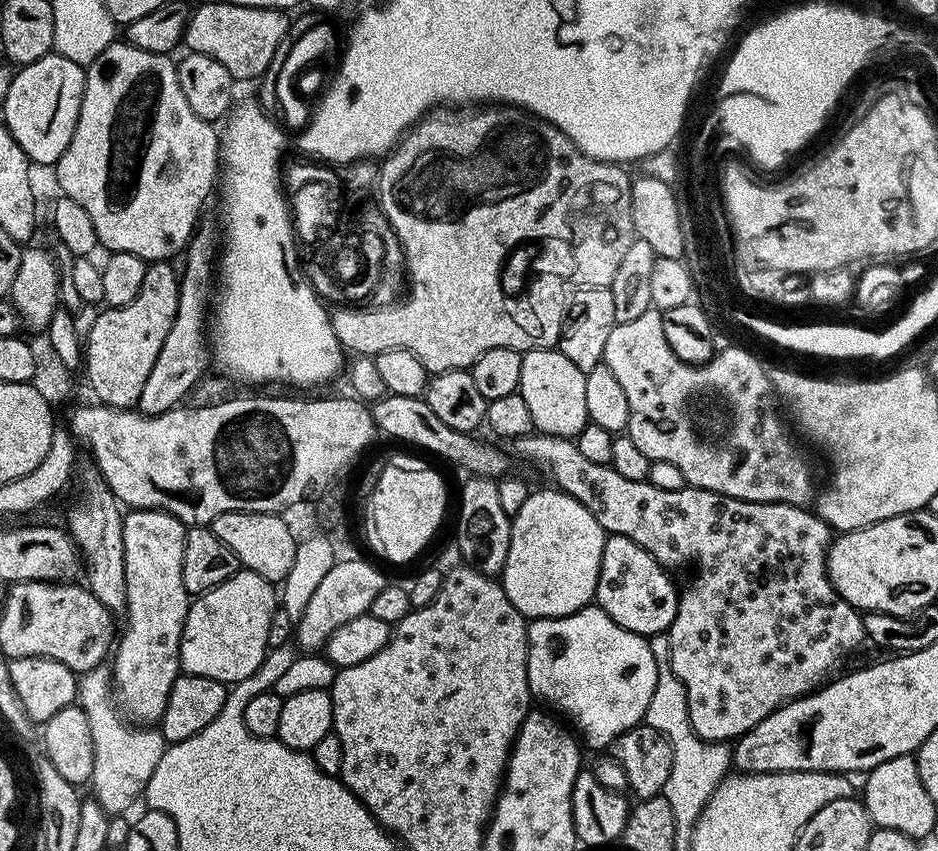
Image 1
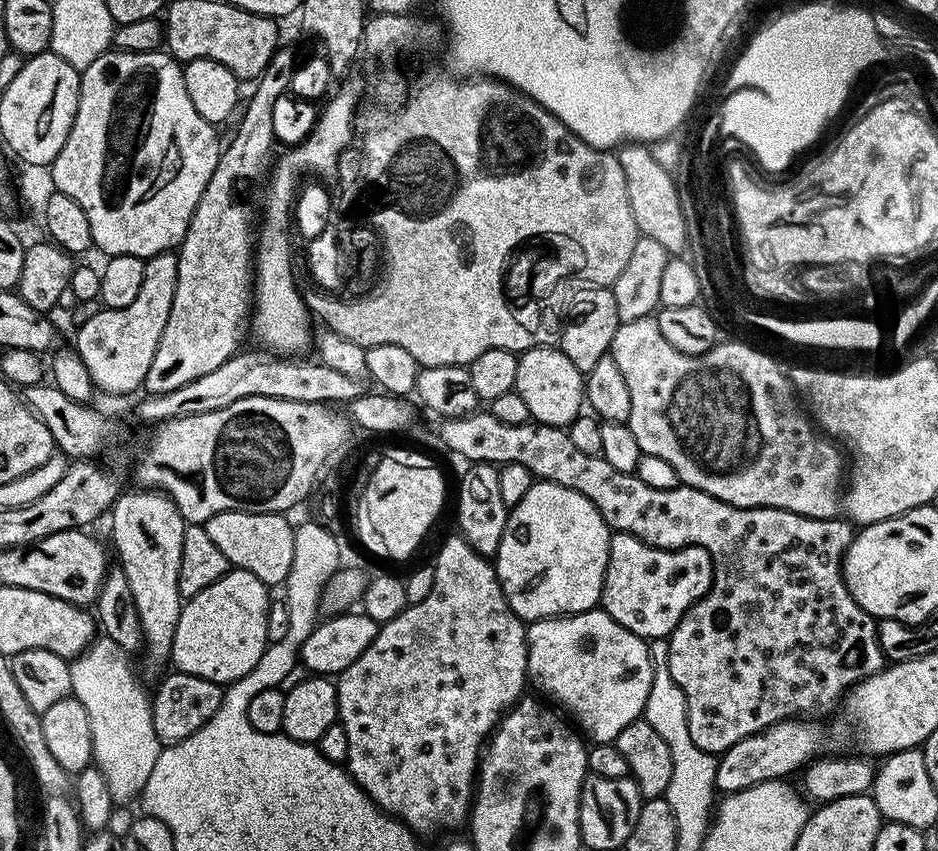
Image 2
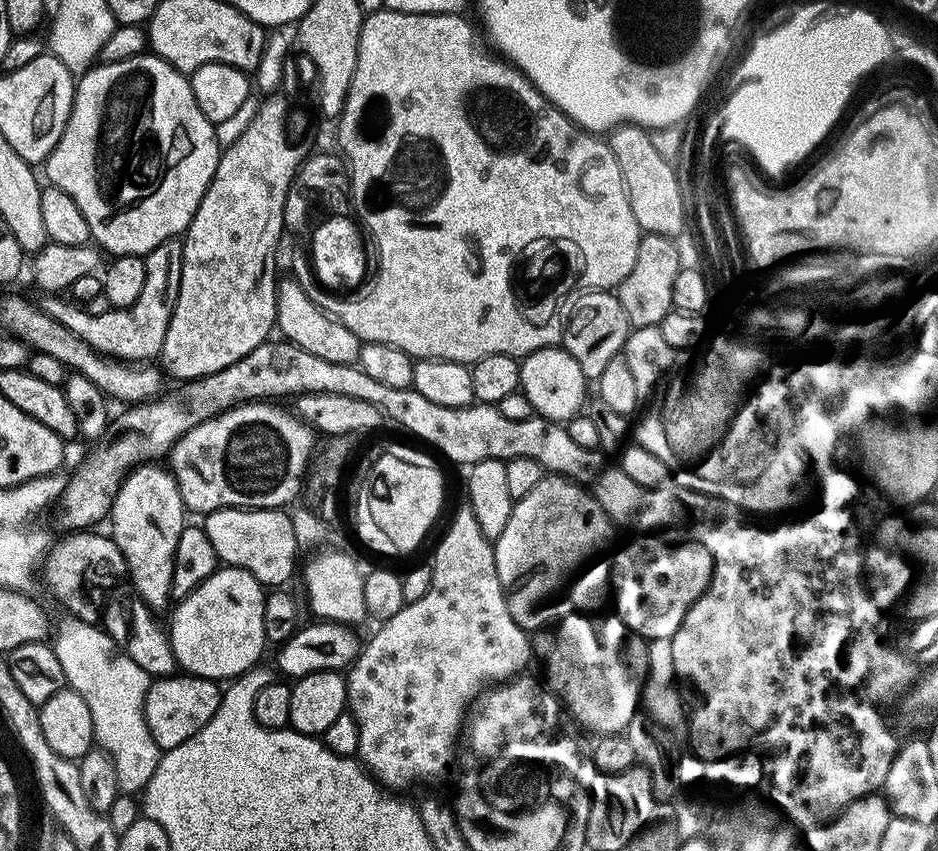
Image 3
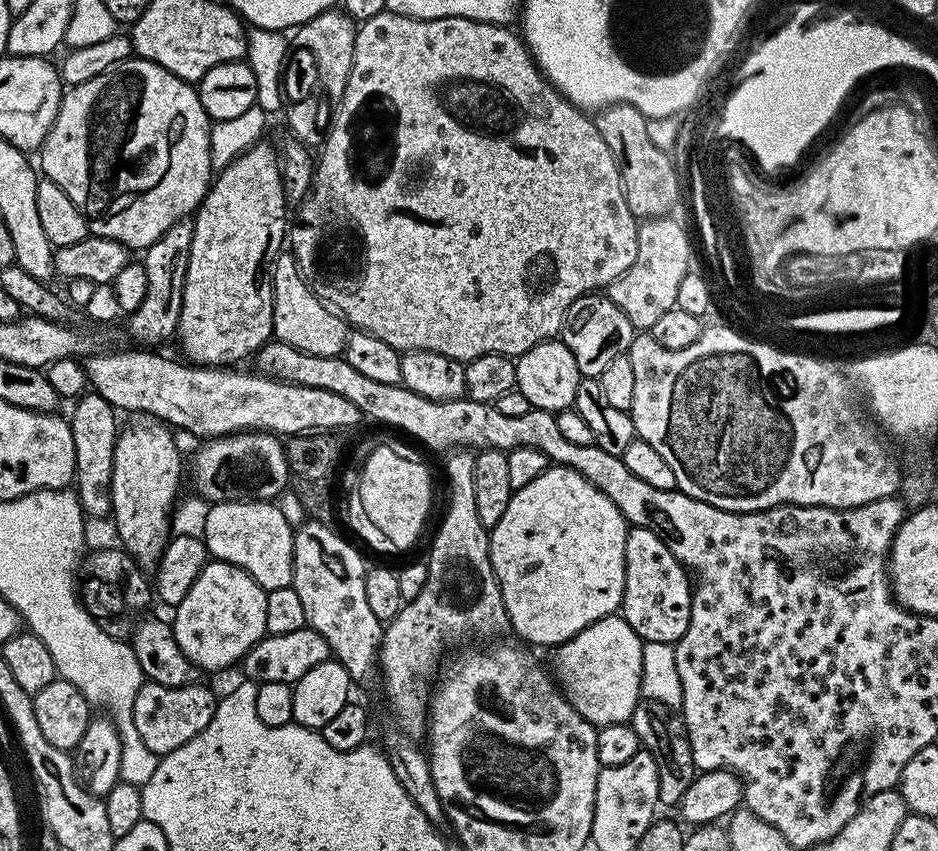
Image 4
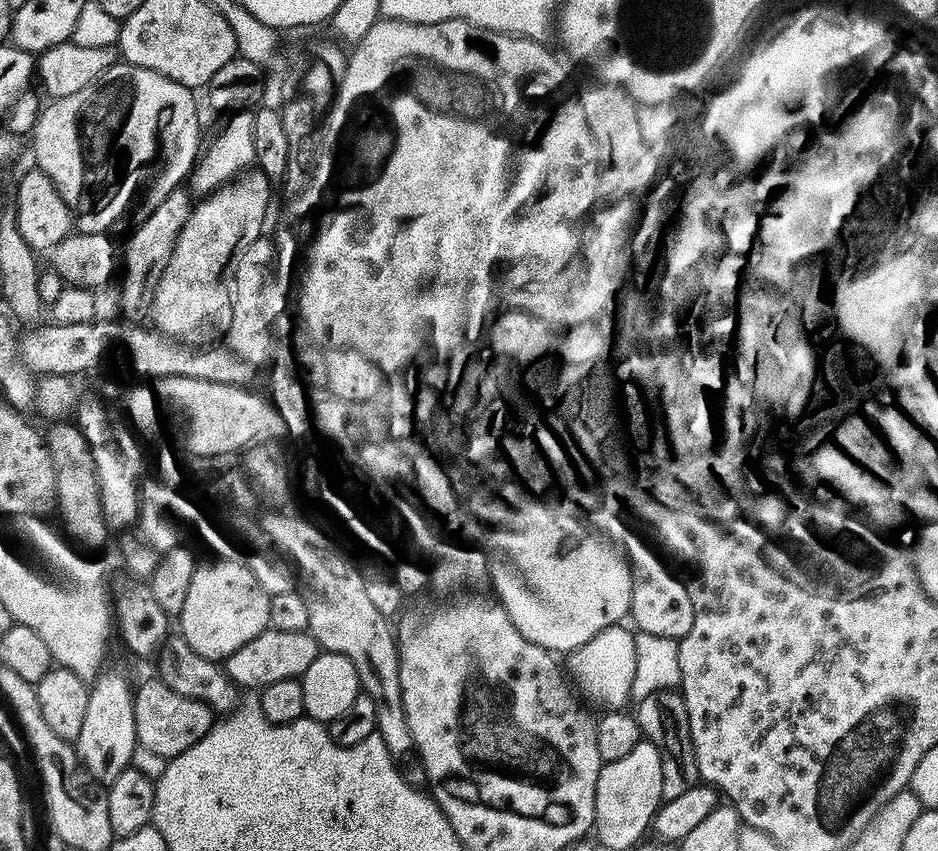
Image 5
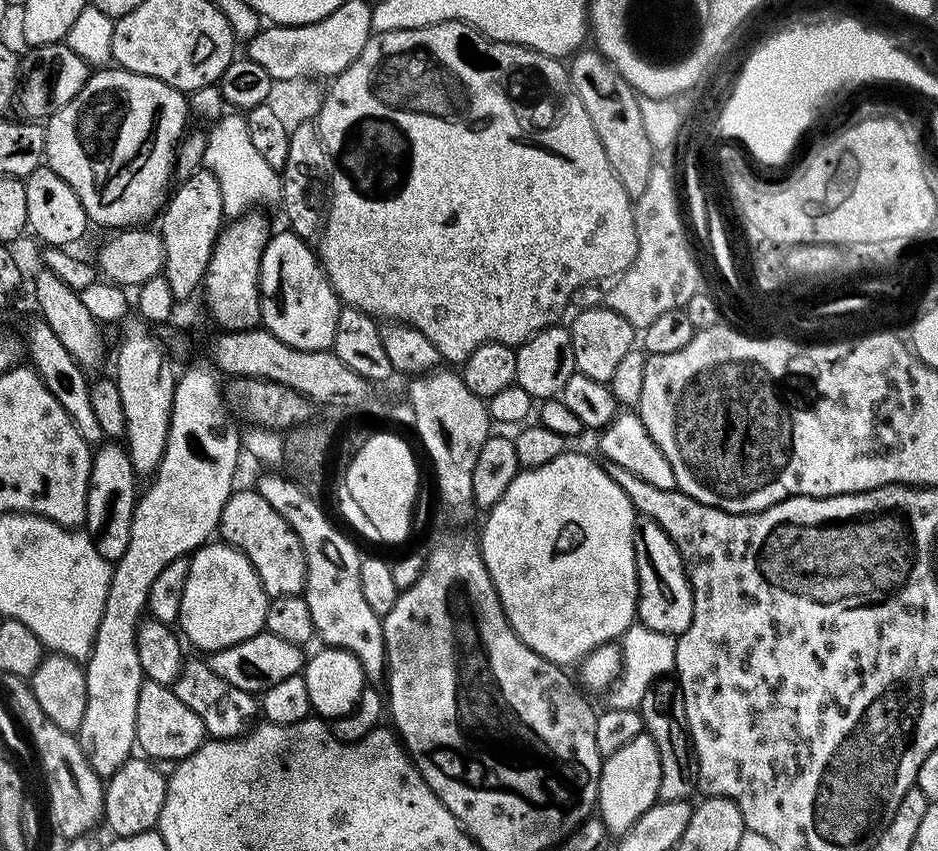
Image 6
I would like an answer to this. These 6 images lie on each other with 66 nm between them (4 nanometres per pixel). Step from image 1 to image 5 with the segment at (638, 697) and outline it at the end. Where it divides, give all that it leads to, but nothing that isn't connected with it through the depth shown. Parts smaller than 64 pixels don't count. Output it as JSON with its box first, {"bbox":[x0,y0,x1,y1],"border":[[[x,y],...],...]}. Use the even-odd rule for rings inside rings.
{"bbox":[567,626,636,710],"border":[[[624,626],[607,628],[594,634],[594,638],[590,638],[590,642],[567,653],[567,675],[570,677],[575,691],[589,705],[597,704],[600,710],[620,710],[627,705],[624,703],[629,703],[634,682],[634,666],[636,665],[636,636],[631,631],[629,632],[624,629]]]}

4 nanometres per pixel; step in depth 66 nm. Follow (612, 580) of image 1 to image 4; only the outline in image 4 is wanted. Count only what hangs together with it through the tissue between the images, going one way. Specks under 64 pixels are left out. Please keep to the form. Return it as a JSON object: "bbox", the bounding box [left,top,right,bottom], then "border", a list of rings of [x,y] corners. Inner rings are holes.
{"bbox":[624,527,693,645],"border":[[[629,527],[624,551],[624,621],[645,644],[666,642],[675,645],[690,626],[693,585],[685,565],[671,550],[665,540],[658,538],[648,528]]]}

